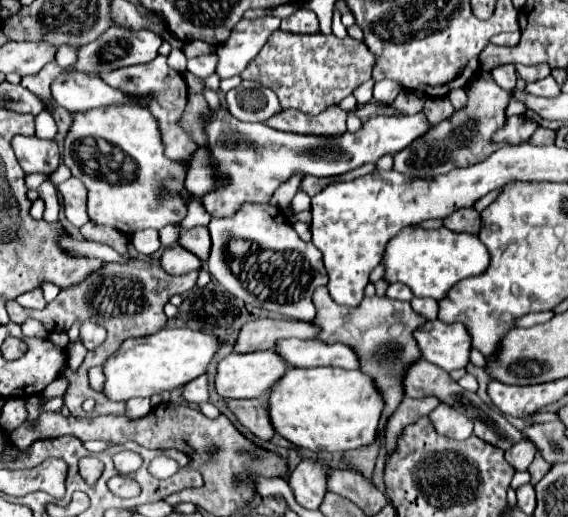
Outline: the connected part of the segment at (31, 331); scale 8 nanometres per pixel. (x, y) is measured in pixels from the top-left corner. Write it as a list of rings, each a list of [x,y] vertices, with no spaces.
[[[29,319],[21,325],[22,333],[24,337],[39,337],[47,338],[48,332],[45,327],[35,319]]]

